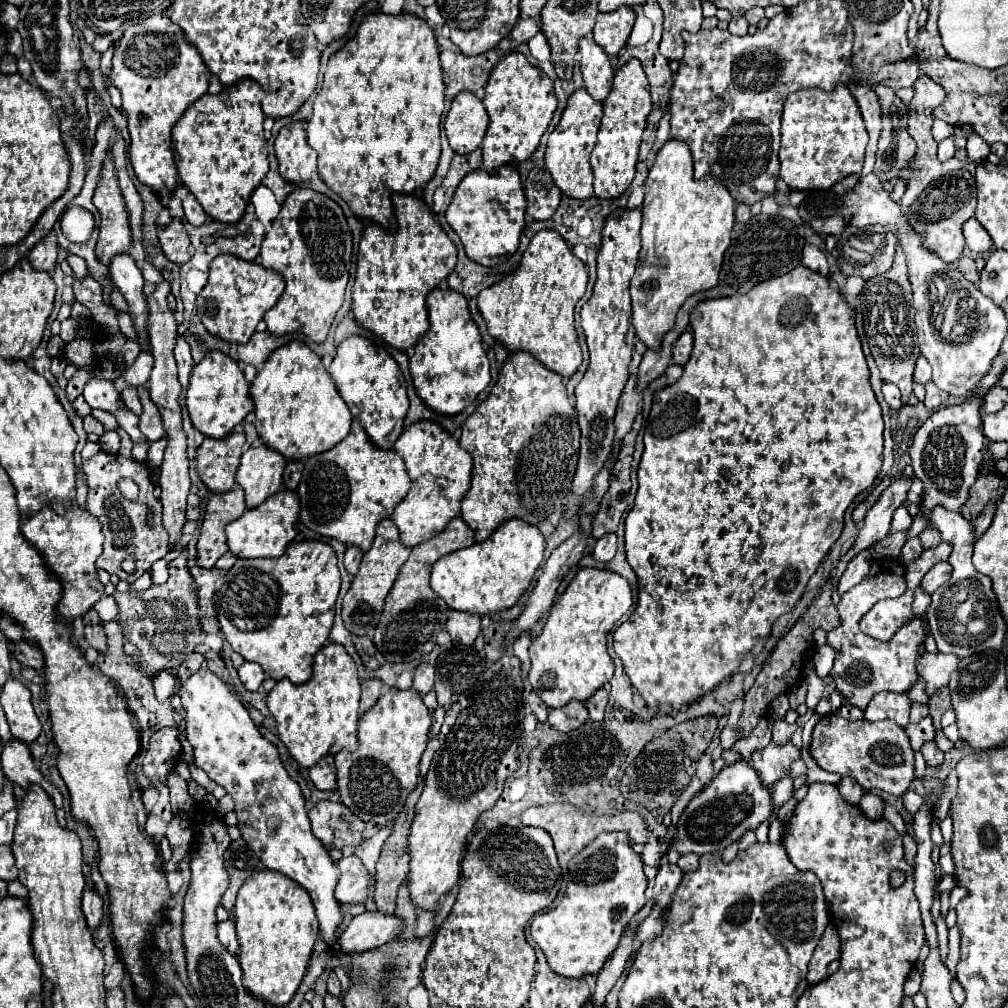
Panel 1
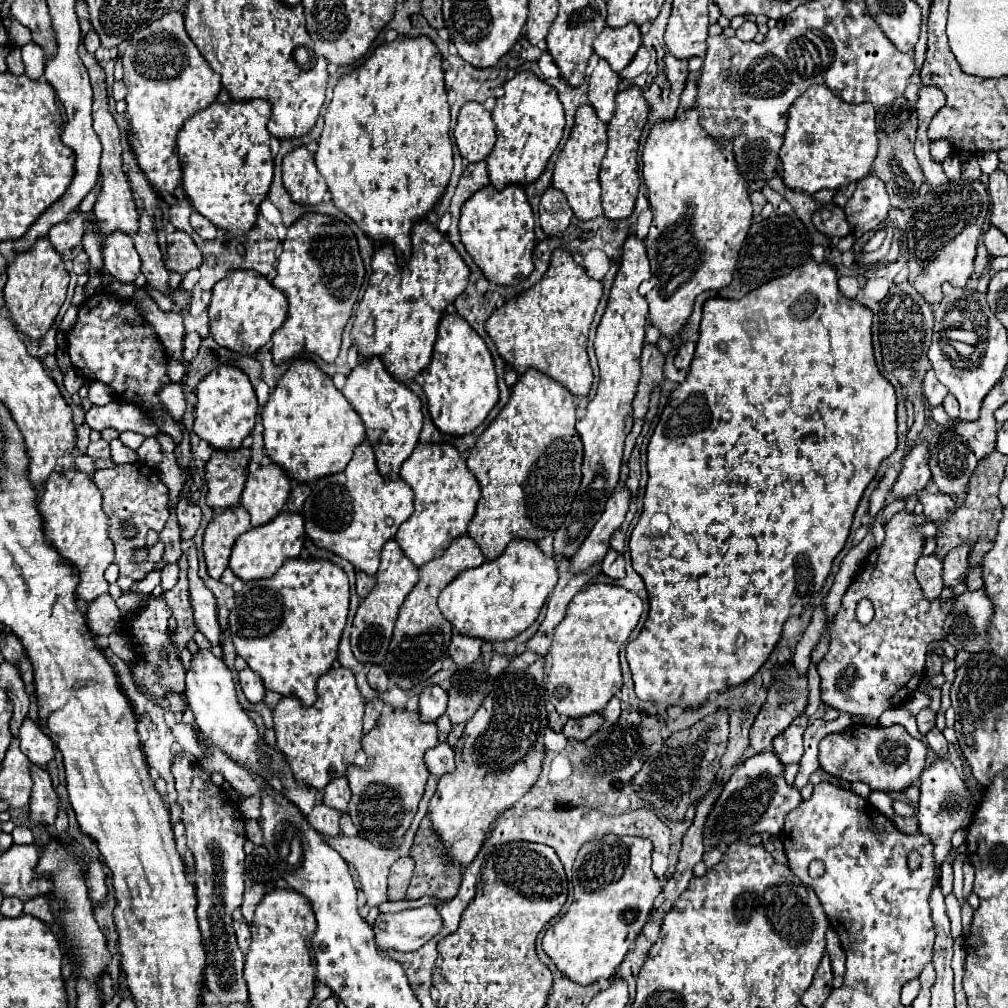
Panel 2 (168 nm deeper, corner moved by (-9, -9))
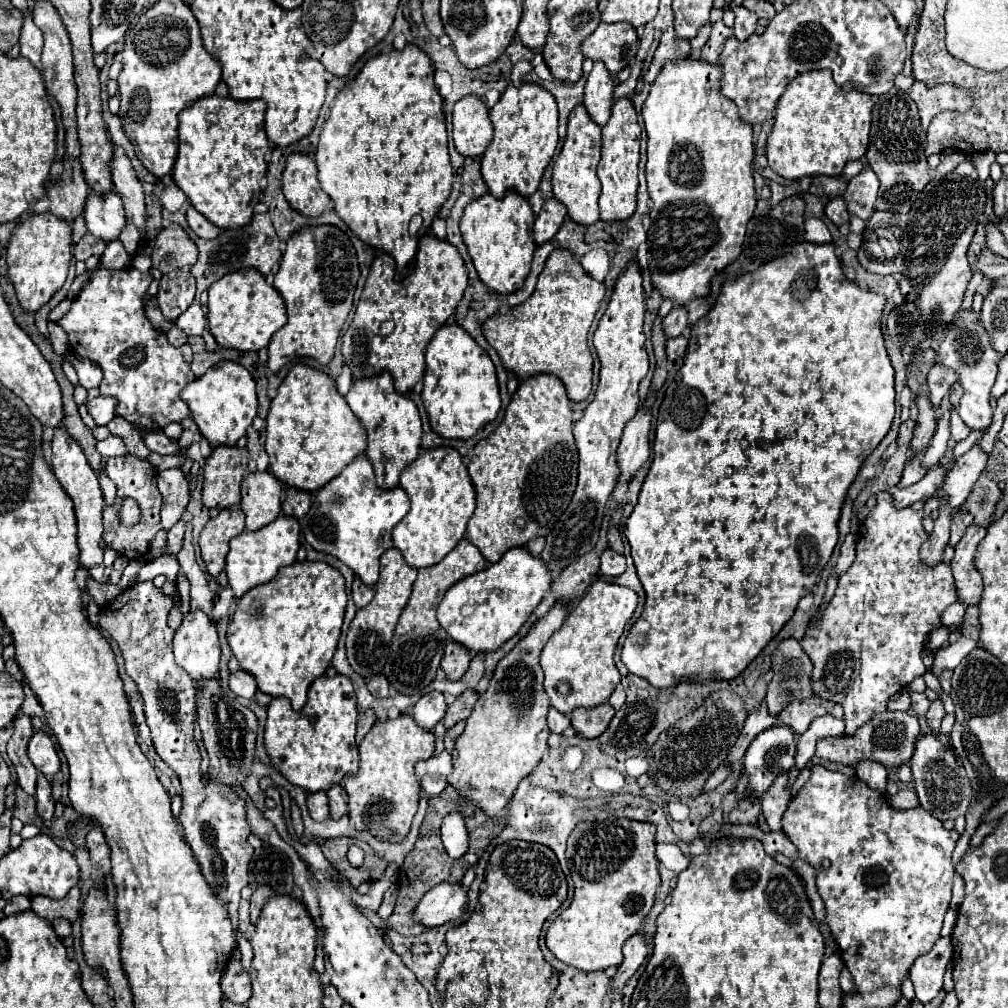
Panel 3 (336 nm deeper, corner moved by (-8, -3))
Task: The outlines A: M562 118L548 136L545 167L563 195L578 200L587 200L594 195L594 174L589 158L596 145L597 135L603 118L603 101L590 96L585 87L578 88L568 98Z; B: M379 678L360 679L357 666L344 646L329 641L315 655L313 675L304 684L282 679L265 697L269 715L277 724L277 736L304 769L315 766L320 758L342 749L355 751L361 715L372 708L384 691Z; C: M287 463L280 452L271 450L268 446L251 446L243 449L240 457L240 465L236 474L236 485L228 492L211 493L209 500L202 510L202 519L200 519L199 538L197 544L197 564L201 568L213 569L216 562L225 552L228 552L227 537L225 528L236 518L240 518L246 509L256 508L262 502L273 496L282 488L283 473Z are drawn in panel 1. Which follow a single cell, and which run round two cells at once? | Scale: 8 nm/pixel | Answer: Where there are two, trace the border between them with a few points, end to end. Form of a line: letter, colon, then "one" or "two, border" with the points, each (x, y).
A: one
B: two, border (361, 679), (361, 694), (358, 702), (358, 713), (360, 715)
C: two, border (236, 484), (244, 492), (245, 506), (247, 508)

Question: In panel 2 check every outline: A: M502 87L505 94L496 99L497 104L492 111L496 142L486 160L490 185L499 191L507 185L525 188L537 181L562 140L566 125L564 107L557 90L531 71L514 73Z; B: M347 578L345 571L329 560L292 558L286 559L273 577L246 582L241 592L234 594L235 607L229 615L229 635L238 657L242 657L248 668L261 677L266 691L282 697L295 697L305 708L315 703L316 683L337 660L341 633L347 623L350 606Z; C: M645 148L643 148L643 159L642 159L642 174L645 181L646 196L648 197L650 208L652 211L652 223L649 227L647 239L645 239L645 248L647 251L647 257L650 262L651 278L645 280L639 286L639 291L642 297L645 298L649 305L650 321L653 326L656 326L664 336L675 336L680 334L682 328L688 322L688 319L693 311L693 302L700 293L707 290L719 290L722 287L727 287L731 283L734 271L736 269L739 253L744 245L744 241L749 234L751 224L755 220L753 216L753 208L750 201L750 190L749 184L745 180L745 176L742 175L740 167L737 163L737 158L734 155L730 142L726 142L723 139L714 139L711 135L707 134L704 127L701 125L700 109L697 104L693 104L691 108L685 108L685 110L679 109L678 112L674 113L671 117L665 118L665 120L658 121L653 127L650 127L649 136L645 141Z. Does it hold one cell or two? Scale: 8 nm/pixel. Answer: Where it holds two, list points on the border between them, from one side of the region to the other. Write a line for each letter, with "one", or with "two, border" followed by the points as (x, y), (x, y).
A: one
B: one
C: one

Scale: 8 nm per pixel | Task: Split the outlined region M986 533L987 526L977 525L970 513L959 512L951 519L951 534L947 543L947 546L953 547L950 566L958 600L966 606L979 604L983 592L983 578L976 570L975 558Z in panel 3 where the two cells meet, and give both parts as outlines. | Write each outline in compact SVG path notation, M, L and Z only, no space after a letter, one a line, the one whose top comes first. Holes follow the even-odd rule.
M959 512L954 519L951 519L951 534L947 546L955 548L956 544L959 543L960 539L966 534L970 525L973 525L973 522L974 518L972 515L965 512Z
M973 522L964 537L953 548L951 571L958 592L958 600L966 606L979 604L983 592L983 578L976 570L975 558L979 543L987 533L987 526Z

